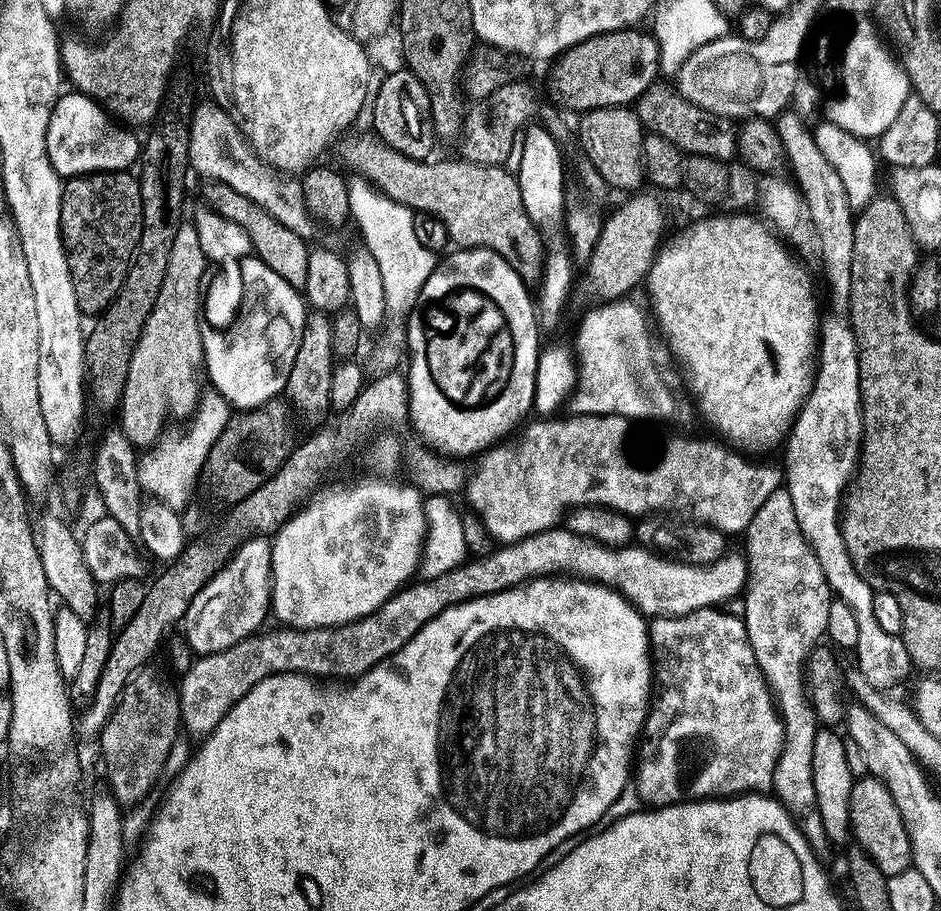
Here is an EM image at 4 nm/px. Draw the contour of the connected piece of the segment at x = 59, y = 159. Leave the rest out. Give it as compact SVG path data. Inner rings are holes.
M77 90L69 91L65 91L53 106L49 128L46 130L46 154L53 164L53 170L61 178L71 178L93 172L131 169L137 163L142 147L141 141L136 141L132 133L135 131L117 123L91 96Z

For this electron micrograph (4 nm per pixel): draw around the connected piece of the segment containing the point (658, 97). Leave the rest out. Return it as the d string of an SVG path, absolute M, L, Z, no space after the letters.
M657 82L636 100L634 111L640 123L649 133L664 137L684 154L713 156L715 160L731 161L735 157L737 146L735 129L727 123L717 123L704 109L691 103L669 86Z

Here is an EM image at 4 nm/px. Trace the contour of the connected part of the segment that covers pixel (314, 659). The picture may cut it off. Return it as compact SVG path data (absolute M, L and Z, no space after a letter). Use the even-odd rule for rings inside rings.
M567 526L548 528L516 544L493 547L489 556L465 559L446 574L417 579L382 602L378 610L353 624L341 624L339 628L280 630L284 632L264 630L221 652L197 655L179 677L182 728L197 738L210 735L214 726L222 722L225 714L252 687L262 682L262 678L277 676L279 672L299 672L313 678L361 676L378 662L402 650L402 646L406 646L426 622L442 614L442 610L479 596L521 587L529 580L552 578L557 574L591 580L605 588L613 588L645 618L685 616L694 610L724 606L727 600L745 591L749 578L747 559L741 553L739 556L731 552L712 564L685 564L639 546L611 548L594 542L589 536L574 534Z

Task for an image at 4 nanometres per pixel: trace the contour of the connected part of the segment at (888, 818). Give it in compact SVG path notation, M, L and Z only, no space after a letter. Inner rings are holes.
M867 774L853 779L850 790L850 826L853 830L860 828L860 820L864 820L864 832L868 835L865 852L882 874L886 877L897 876L912 868L912 846L902 814L894 804L890 790L881 780Z

